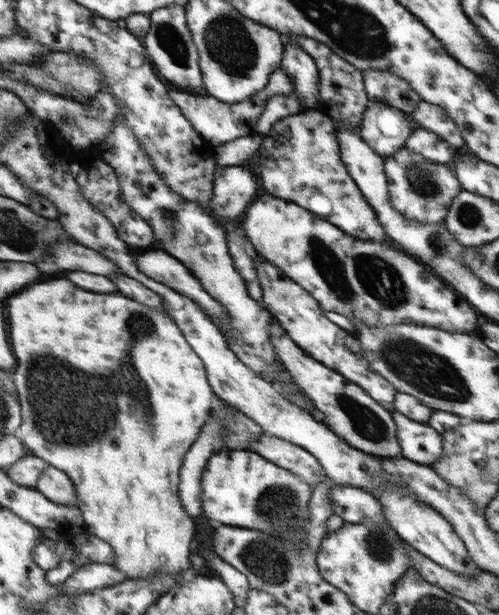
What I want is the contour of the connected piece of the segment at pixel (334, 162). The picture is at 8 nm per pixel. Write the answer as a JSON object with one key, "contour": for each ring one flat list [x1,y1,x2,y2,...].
{"contour":[[319,109,289,115,275,122,264,135,256,156,261,163,261,179,272,196,301,203,301,207,336,224,347,235,369,241,391,241,376,215,376,210,352,179,343,156,335,122]]}

